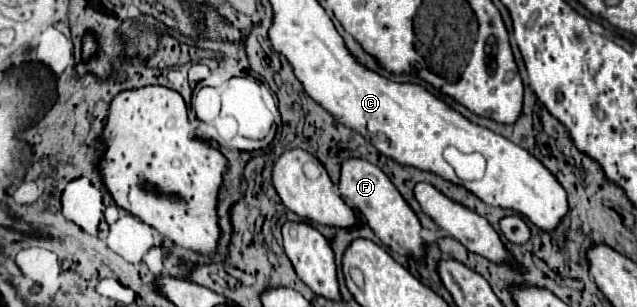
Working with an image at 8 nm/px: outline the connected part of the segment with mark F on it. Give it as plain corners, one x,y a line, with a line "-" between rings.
347,158
341,162
341,176
339,176
339,194
353,206
359,208
361,218
365,224
375,232
375,236
389,246
397,254
419,258
423,254
423,238
419,236
421,224
409,204
401,198
393,182
383,174
381,168
375,164
361,160
361,158

